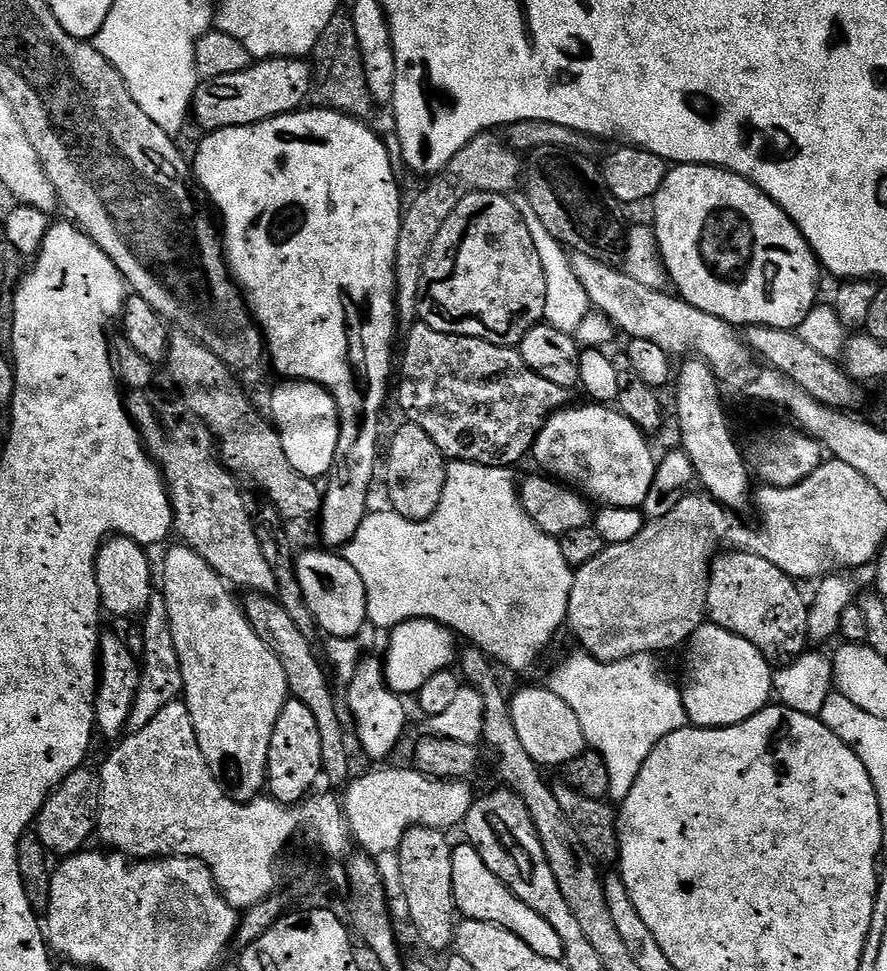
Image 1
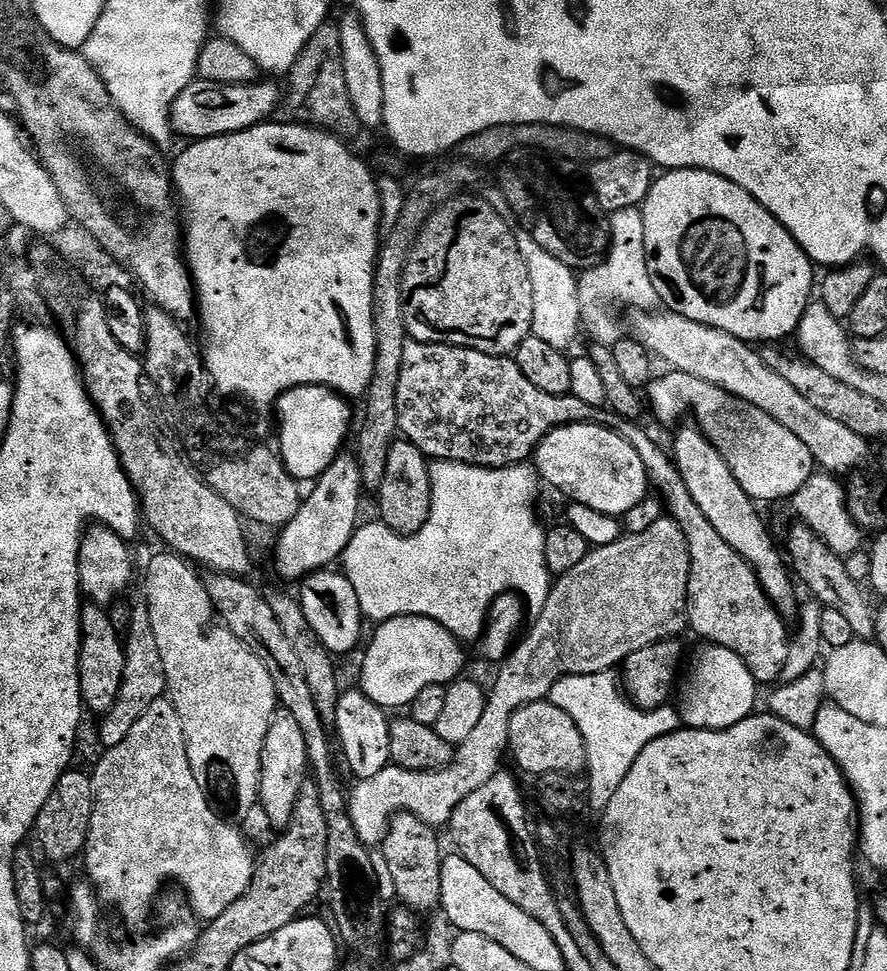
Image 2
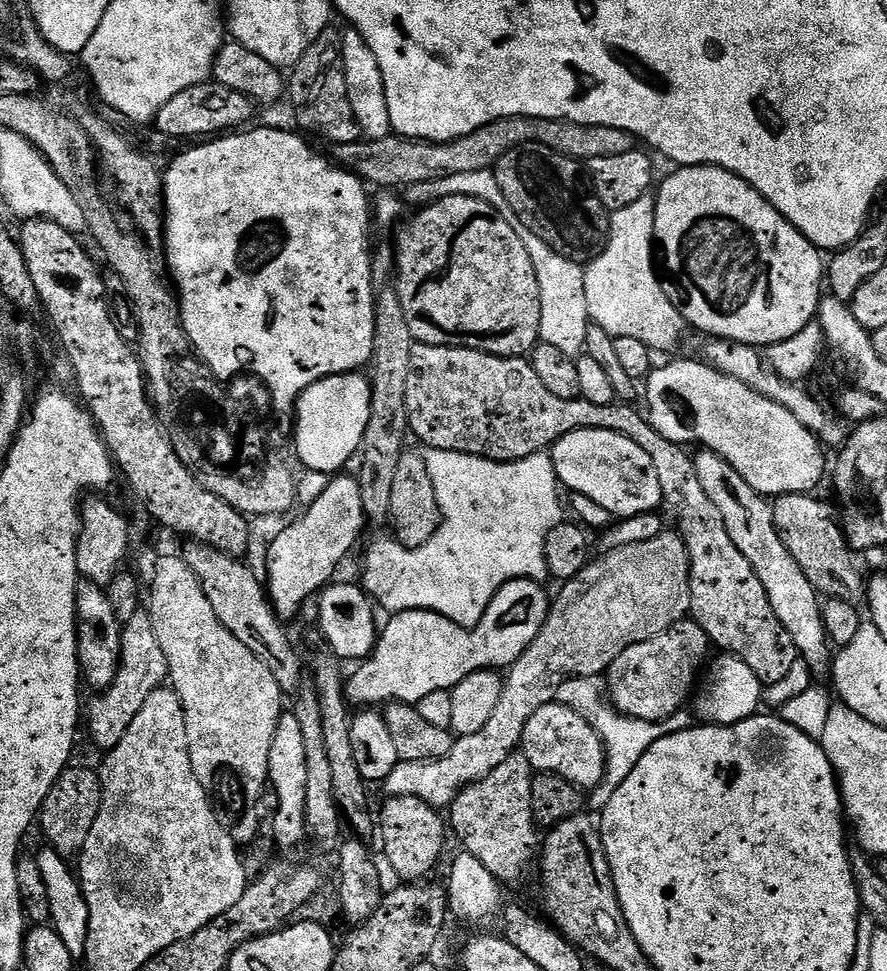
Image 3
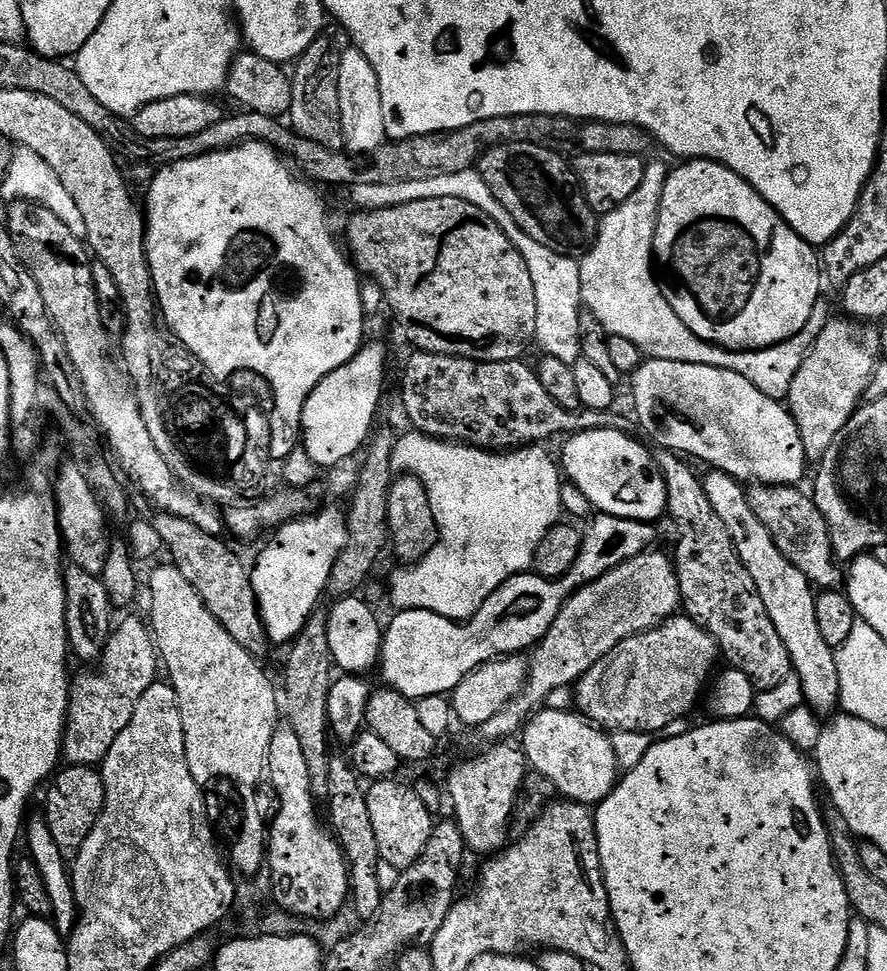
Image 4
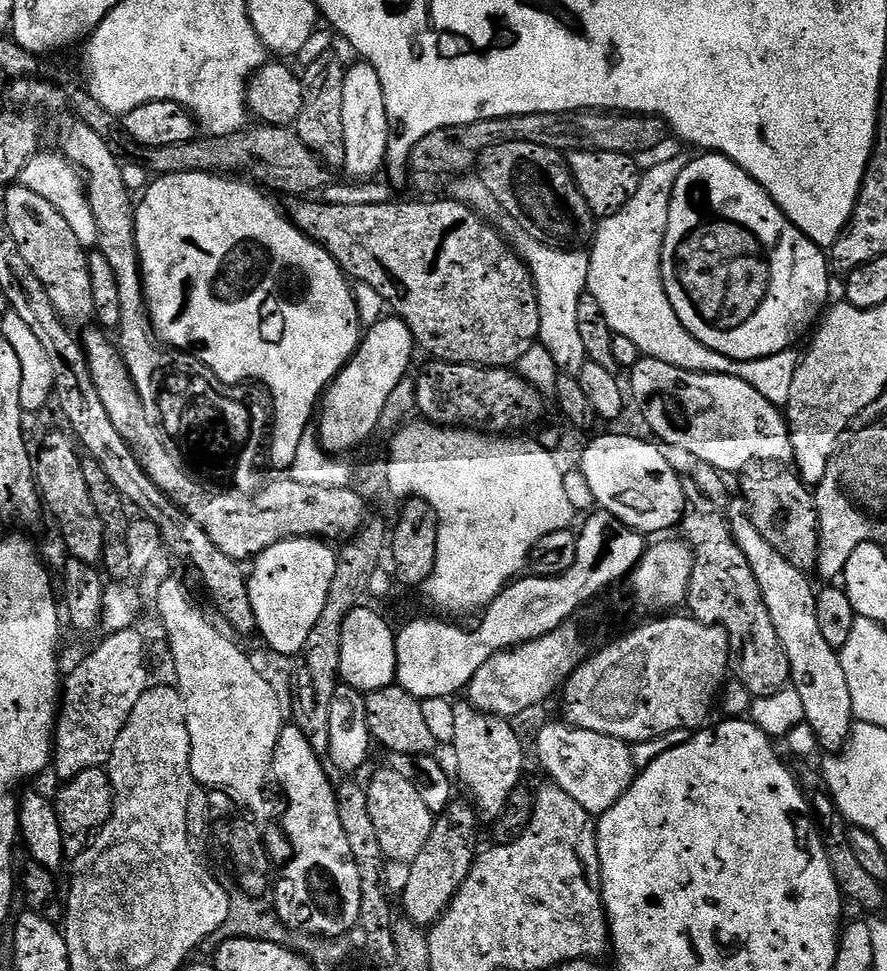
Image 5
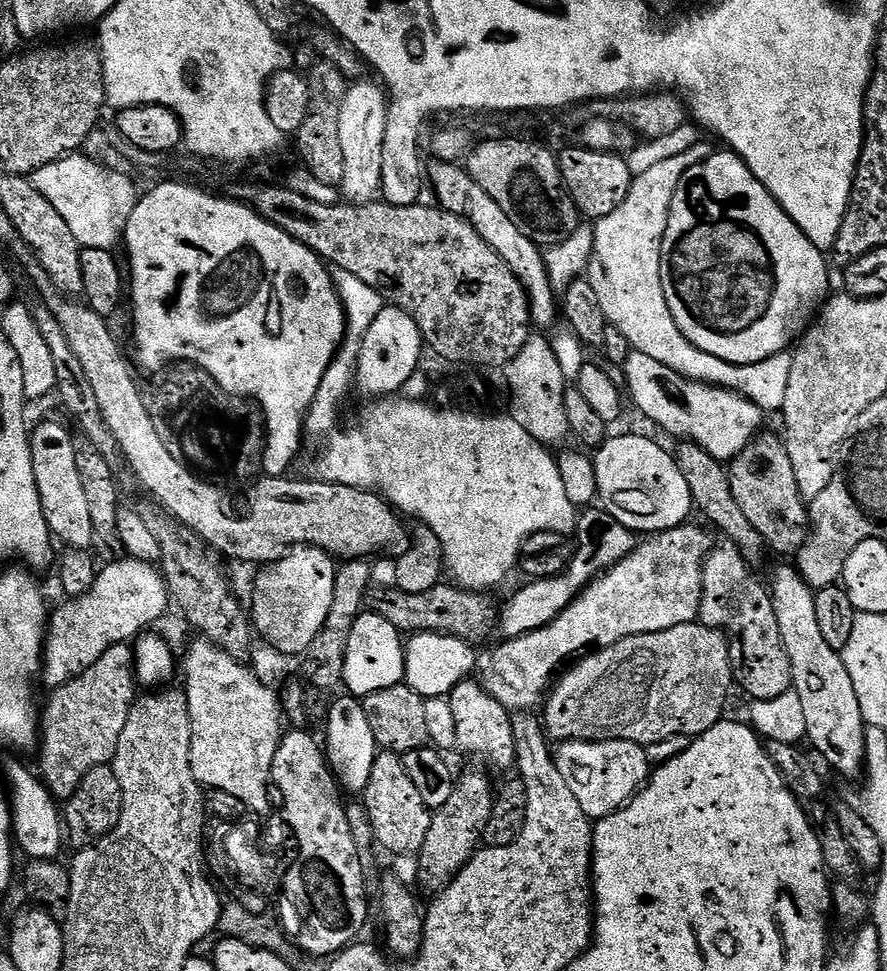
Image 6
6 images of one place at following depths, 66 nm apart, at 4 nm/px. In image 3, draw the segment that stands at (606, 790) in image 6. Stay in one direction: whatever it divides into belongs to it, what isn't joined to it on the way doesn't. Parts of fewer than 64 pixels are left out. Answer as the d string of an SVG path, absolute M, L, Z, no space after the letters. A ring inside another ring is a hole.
M553 702L534 710L534 718L526 722L522 755L532 763L537 773L552 772L575 784L581 790L597 788L604 782L604 772L608 768L608 753L599 734L582 719L567 703Z

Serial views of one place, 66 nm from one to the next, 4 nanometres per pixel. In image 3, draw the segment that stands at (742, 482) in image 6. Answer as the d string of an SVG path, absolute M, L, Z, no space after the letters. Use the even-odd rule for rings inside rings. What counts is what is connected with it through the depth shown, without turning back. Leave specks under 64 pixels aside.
M790 493L771 501L774 526L794 562L802 566L802 574L810 578L817 593L825 597L855 598L866 592L866 575L856 565L857 557L849 548L841 525L832 517L832 512L812 494Z

